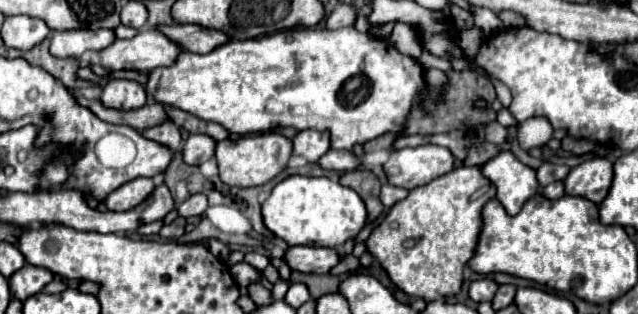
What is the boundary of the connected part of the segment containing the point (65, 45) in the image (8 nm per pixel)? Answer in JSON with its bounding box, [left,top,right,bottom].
[51,29,115,59]

